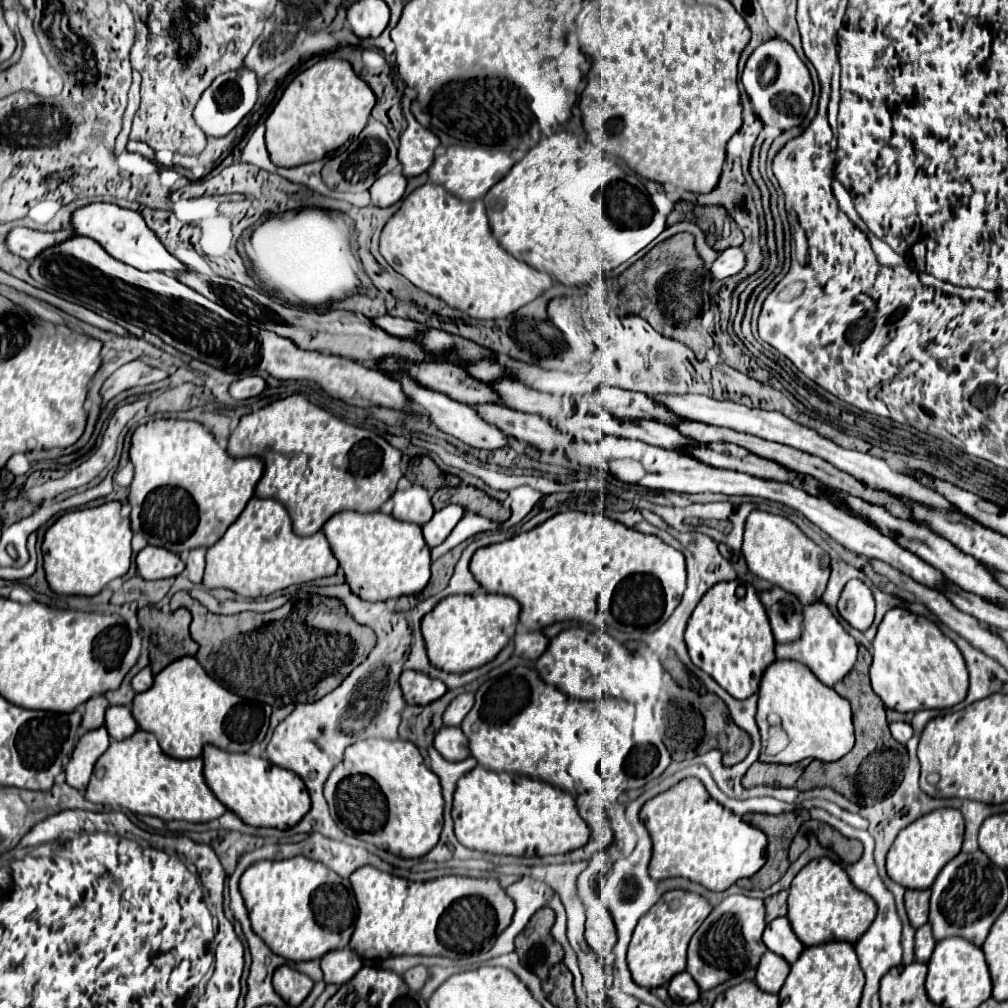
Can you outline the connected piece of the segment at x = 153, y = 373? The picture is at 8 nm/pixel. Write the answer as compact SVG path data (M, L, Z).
M131 361L123 367L119 367L115 373L111 373L103 387L101 387L101 399L103 403L107 403L109 399L113 399L115 395L119 395L121 391L127 391L131 387L137 387L137 385L149 385L149 383L157 383L161 379L165 379L167 373L161 371L161 369L155 369L155 367L149 367L145 365L143 361Z

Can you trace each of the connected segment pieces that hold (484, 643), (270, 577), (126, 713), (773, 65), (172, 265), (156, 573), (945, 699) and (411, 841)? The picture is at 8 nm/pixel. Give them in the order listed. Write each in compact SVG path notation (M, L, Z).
M473 593L473 595L449 595L435 605L431 613L423 617L421 631L427 645L431 665L449 673L465 673L481 667L497 657L497 653L515 635L519 621L519 603L507 595Z
M253 497L239 519L225 531L225 535L207 549L205 557L205 589L231 589L243 597L267 597L289 585L307 583L329 577L337 571L325 535L319 531L309 537L299 537L291 529L291 519L285 507L275 499Z
M115 705L115 707L107 709L105 727L109 731L109 737L115 739L115 741L127 739L137 731L137 725L135 725L135 719L131 715L131 709L123 707L123 705Z
M769 39L763 45L759 45L747 59L747 65L741 75L741 83L761 121L765 125L779 127L781 131L799 127L811 107L813 81L811 81L809 69L797 57L795 49L787 41Z
M89 203L85 207L75 209L71 215L71 229L79 235L87 235L95 239L107 253L111 253L117 261L133 265L141 271L165 271L165 273L181 273L187 269L179 259L175 259L155 237L155 233L147 227L143 217L137 211L123 209L115 203Z
M147 545L135 559L137 571L143 579L169 579L177 577L185 565L179 555L169 553L167 549L157 549Z
M893 607L877 627L871 647L871 685L887 709L899 713L921 709L951 709L967 695L969 677L957 645L937 625L905 607Z
M365 739L345 751L345 759L331 771L323 795L339 829L405 859L427 855L439 841L443 827L443 795L439 777L423 763L411 741Z

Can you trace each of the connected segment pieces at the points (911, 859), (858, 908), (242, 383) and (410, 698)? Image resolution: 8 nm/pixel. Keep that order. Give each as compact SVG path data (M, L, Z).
M935 809L907 825L887 853L887 875L905 889L929 889L937 873L961 851L963 817L957 809Z
M829 857L813 859L797 873L789 887L787 905L787 917L791 921L791 927L805 947L829 941L855 943L865 933L865 929L869 929L877 913L875 901L867 893L859 891L849 881L843 867Z
M243 377L239 381L235 381L229 387L229 393L233 399L249 399L249 397L257 397L263 389L267 387L263 377Z
M405 671L399 683L407 705L429 705L435 699L443 697L443 693L447 691L443 681L431 679L429 675L419 671Z

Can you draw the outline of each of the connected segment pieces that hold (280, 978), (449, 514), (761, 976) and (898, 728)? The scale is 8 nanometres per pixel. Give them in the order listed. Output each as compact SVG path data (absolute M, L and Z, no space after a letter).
M281 965L281 967L277 967L277 971L273 975L273 987L275 987L277 995L283 1001L287 1001L287 1005L301 1005L303 999L313 989L313 981L303 973L299 973L287 965Z
M447 505L445 509L437 511L429 523L423 525L423 537L429 547L441 545L449 533L455 529L455 525L461 521L463 509L459 505Z
M767 951L761 957L761 963L757 967L755 983L759 989L763 989L767 993L779 993L787 975L789 975L789 963L783 957Z
M905 721L891 723L891 725L889 725L889 729L891 729L891 735L893 735L899 743L907 743L907 741L911 739L911 735L913 735L911 725L909 725L909 723L905 723Z

